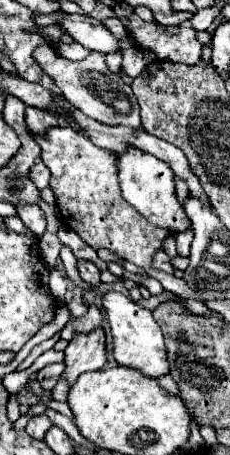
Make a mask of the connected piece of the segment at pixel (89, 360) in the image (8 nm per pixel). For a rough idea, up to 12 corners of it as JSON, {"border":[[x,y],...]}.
{"border":[[102,327],[74,335],[64,351],[62,379],[72,385],[82,373],[102,369]]}

